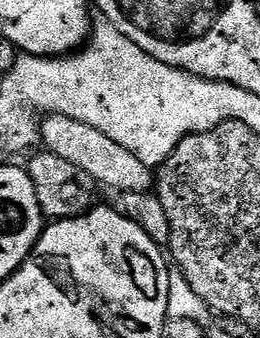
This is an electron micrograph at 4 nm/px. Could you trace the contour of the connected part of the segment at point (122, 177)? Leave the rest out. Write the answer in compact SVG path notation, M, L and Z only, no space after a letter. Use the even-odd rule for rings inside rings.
M63 115L45 116L40 123L40 143L49 154L64 157L64 161L76 165L78 169L84 169L88 177L92 177L103 188L111 187L114 193L146 193L155 186L155 172L144 165L144 161L140 161L136 153L128 153L124 145L116 145L112 137L104 137L100 129L92 129L92 125L84 125L84 121Z

